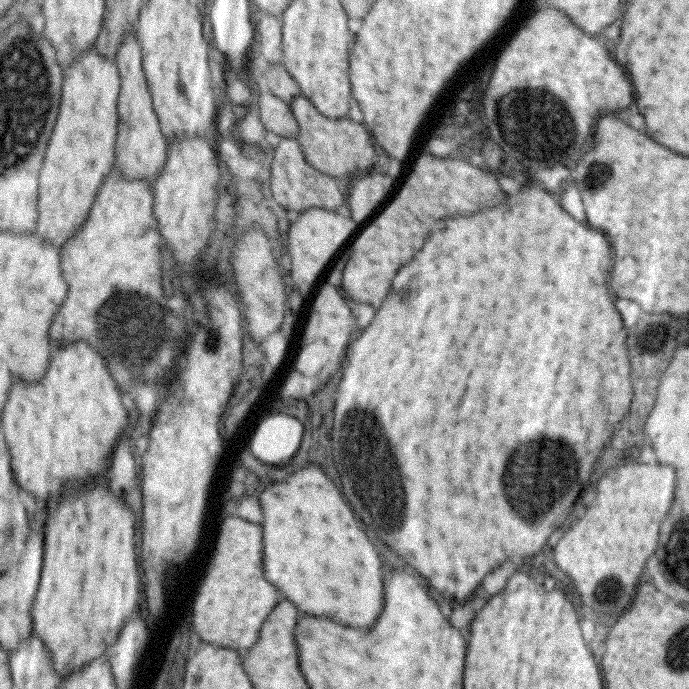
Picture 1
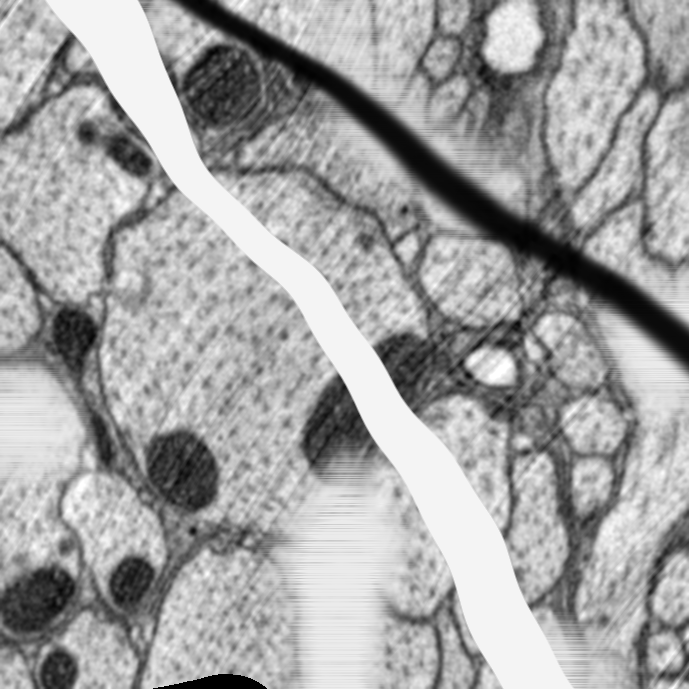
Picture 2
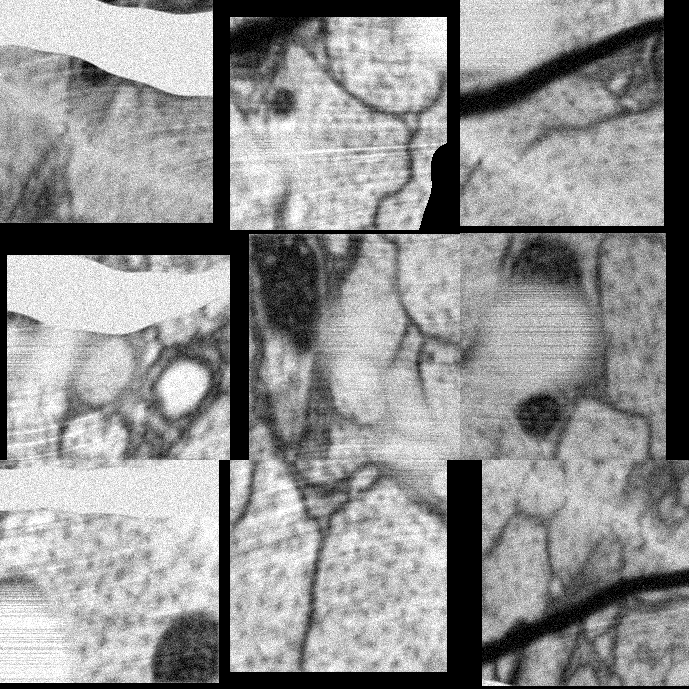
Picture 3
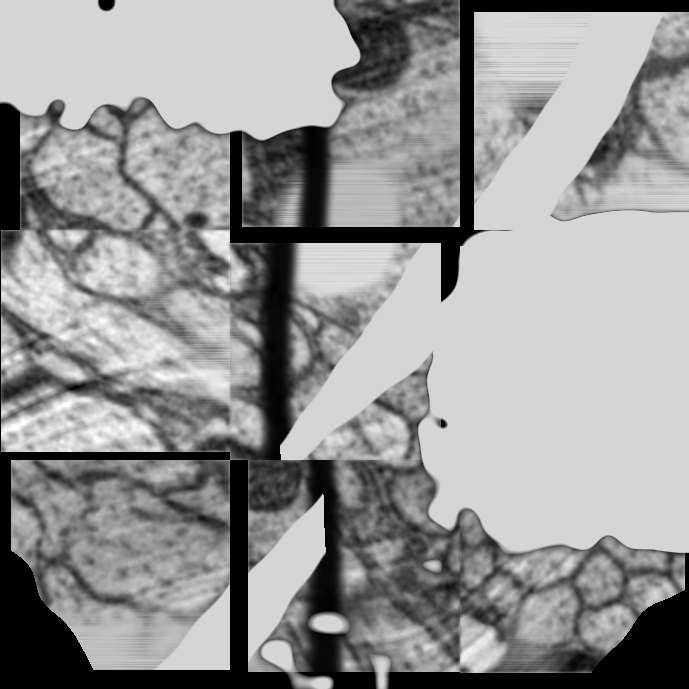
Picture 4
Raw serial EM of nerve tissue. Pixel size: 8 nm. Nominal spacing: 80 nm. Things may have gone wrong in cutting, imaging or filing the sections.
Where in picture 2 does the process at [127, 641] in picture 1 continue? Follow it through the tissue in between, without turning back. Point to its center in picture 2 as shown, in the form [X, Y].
[678, 595]

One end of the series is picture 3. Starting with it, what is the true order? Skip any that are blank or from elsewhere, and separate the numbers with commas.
3, 1, 4, 2

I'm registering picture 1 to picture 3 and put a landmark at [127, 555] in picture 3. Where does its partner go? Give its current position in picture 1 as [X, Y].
[465, 377]

